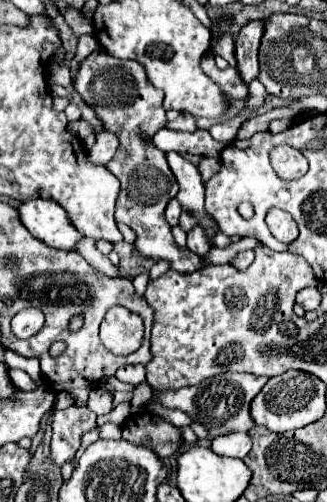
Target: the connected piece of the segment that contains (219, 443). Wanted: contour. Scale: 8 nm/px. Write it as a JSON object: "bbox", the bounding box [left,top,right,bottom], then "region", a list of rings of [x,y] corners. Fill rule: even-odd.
{"bbox":[212,433,252,459],"region":[[[228,433],[212,439],[212,451],[222,457],[244,459],[250,449],[252,449],[252,443],[246,433]]]}

